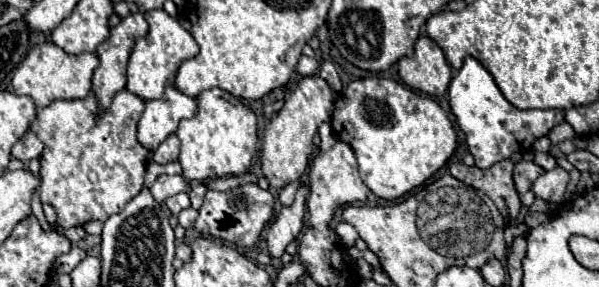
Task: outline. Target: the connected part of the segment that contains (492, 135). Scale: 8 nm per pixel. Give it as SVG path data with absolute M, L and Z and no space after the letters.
M467 56L463 66L453 74L449 82L449 104L457 124L461 122L461 130L477 168L489 168L495 162L509 158L513 152L531 148L537 138L547 136L553 126L563 122L563 110L519 110L509 104L493 76L473 56Z

